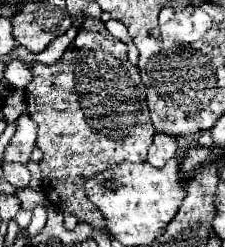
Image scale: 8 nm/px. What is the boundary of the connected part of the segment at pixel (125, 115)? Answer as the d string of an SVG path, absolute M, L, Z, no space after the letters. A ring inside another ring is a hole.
M86 17L82 23L72 49L52 65L28 63L32 71L32 83L24 89L30 119L38 125L36 147L44 153L40 161L42 169L42 191L48 201L62 213L72 213L80 223L88 223L92 229L104 229L104 215L96 205L92 205L84 193L88 179L104 171L112 163L120 161L146 161L148 147L152 145L154 129L146 105L146 89L140 81L138 69L126 57L126 45L114 39L104 23L94 17Z

